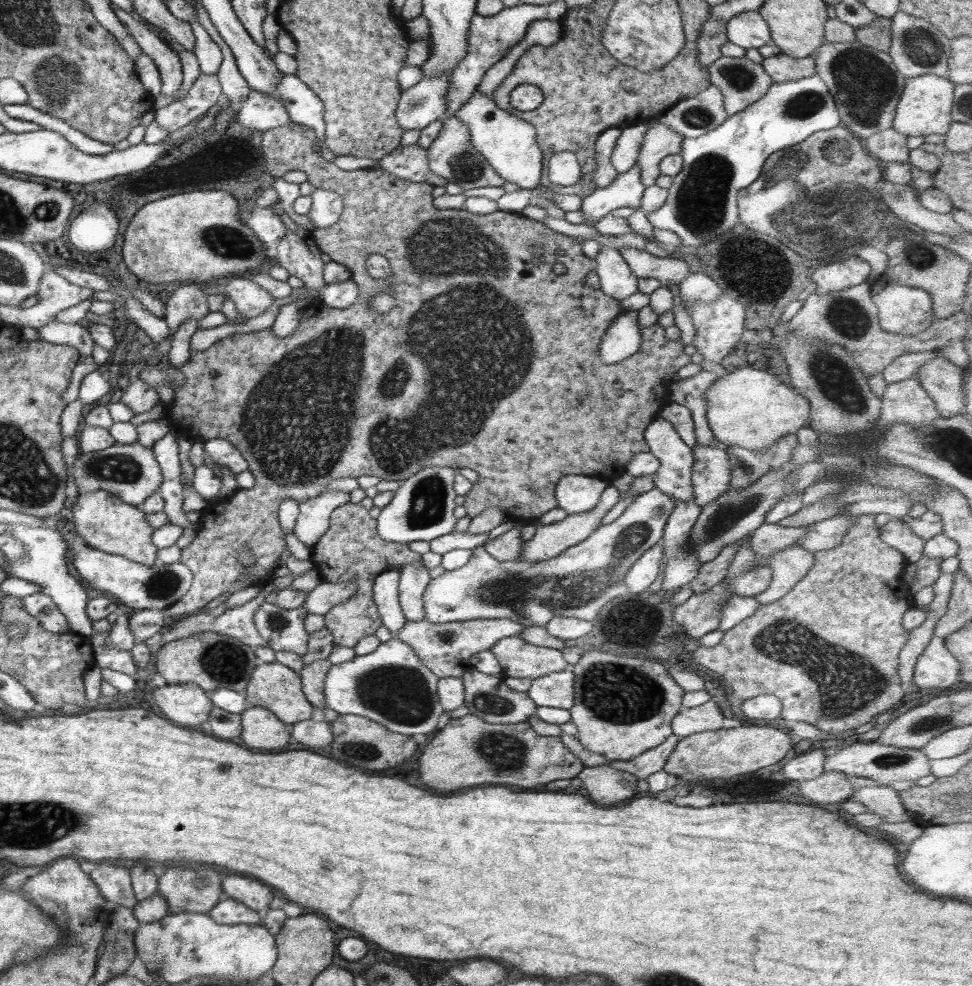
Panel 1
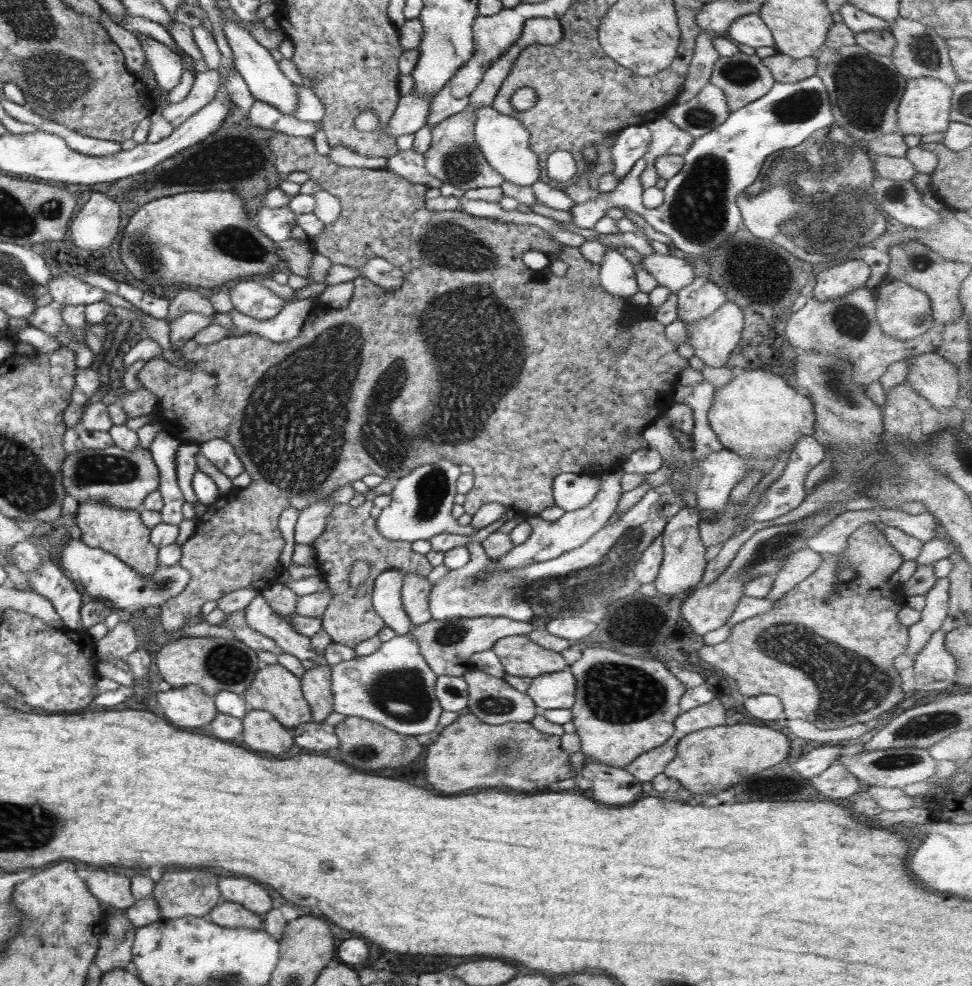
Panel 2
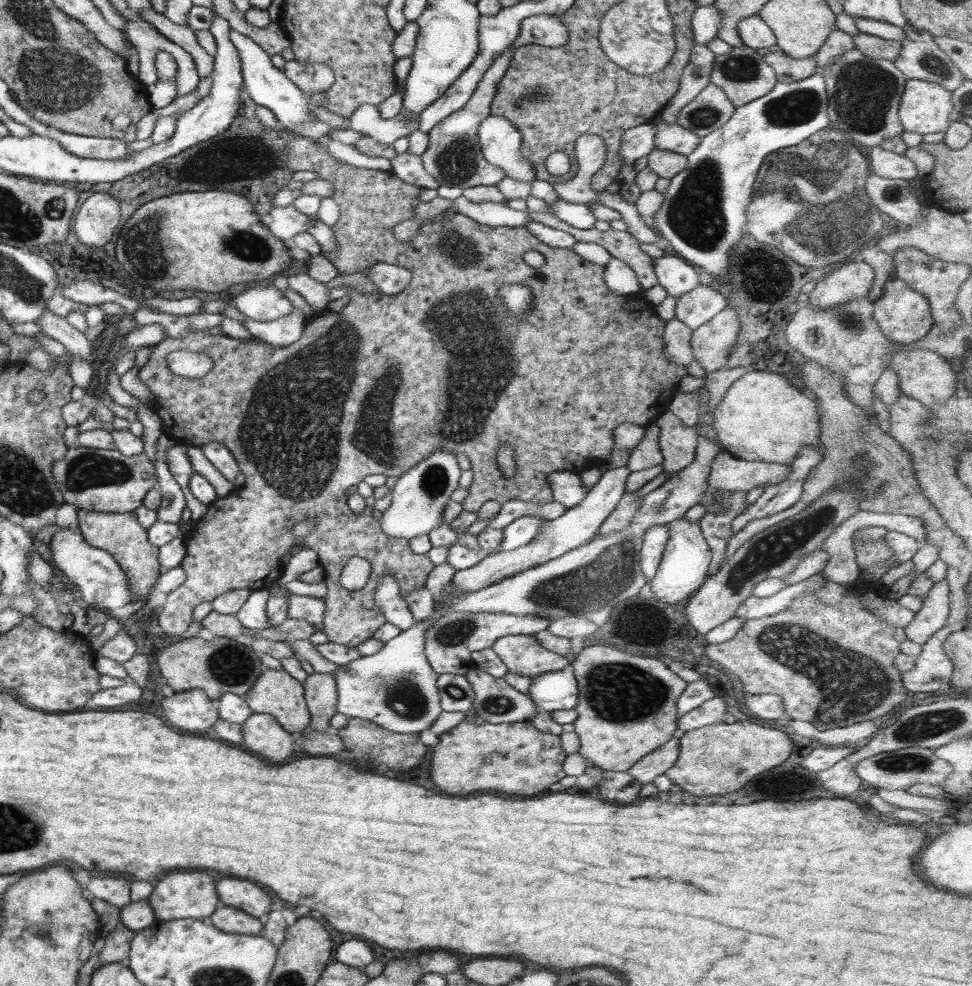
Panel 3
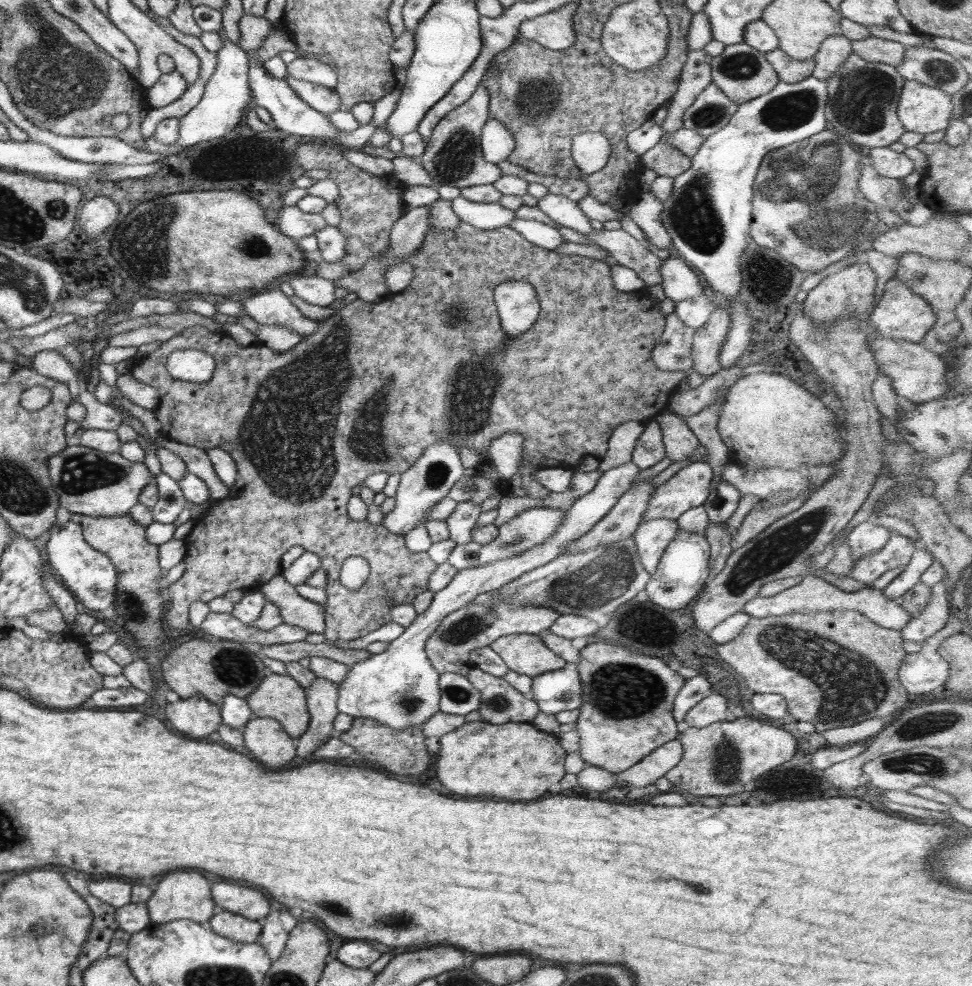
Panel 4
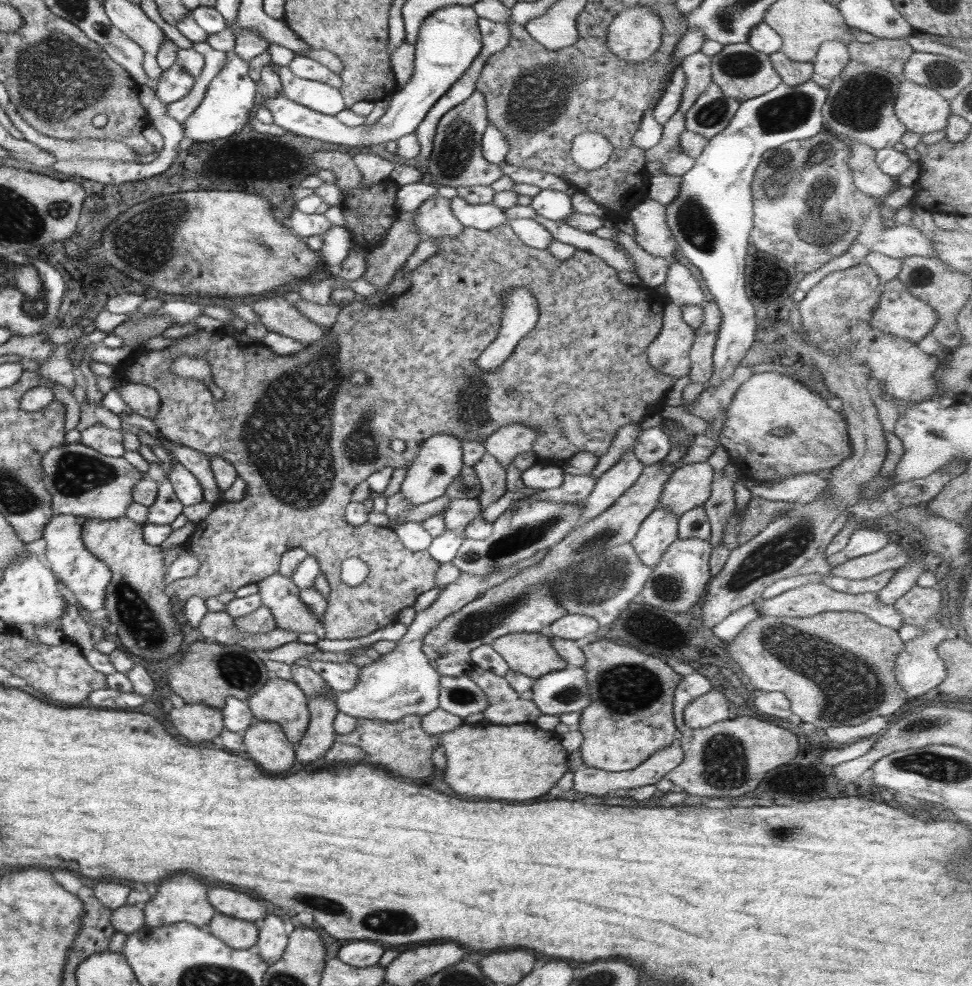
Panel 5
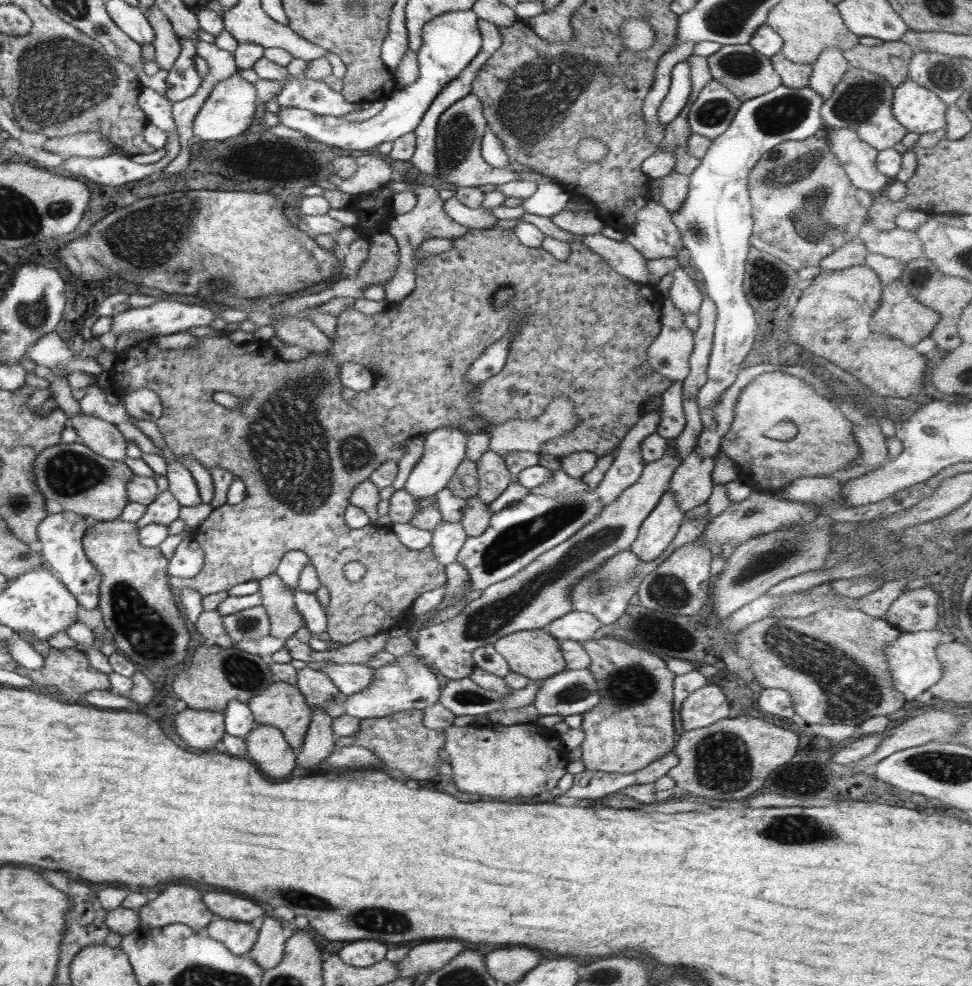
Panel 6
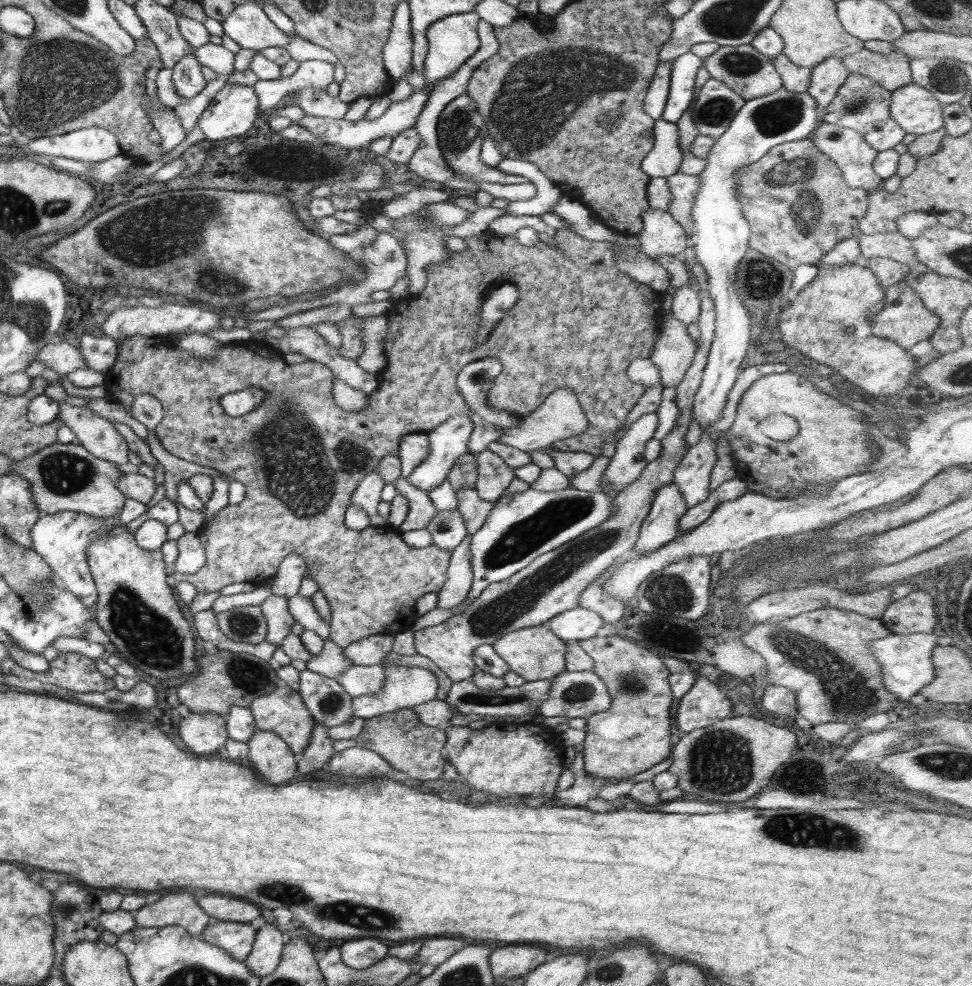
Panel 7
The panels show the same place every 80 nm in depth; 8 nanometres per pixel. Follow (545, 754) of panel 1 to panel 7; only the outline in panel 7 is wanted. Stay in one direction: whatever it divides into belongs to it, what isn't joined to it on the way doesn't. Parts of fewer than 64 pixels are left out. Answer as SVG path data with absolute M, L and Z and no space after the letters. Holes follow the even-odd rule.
M498 721L490 726L453 726L443 731L447 734L444 755L454 765L460 776L484 792L496 796L508 794L550 794L557 788L556 782L564 772L564 747L558 733L542 724L523 724ZM482 728L482 730L478 730Z

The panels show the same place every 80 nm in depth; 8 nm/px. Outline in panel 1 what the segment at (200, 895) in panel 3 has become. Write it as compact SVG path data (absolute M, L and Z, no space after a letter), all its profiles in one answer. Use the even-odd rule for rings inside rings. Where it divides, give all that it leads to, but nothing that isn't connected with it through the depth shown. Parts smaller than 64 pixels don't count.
M172 867L158 879L157 894L168 903L168 915L208 914L224 898L222 878L214 870Z

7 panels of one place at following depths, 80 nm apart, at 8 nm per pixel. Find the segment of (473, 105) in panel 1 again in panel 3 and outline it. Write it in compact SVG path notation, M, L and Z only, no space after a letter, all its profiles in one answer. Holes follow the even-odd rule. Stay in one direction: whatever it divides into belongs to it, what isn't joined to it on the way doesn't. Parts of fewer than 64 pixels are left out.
M489 114L478 127L478 138L482 156L490 164L501 168L506 175L529 183L537 178L533 162L521 155L522 134L507 118Z

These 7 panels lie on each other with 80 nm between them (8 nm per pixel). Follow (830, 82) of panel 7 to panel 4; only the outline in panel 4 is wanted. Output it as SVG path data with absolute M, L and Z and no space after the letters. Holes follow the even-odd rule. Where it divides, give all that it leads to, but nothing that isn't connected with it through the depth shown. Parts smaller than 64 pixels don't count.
M844 35L826 38L812 58L815 62L812 77L827 82L852 52L851 40Z

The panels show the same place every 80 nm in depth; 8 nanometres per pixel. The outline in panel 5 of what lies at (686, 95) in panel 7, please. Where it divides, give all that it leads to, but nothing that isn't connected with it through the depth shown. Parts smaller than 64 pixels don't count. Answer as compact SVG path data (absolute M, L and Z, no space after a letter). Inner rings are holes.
M678 65L672 72L672 80L667 85L663 95L656 102L653 110L653 117L661 125L666 124L670 117L678 110L682 93L686 86L684 69Z

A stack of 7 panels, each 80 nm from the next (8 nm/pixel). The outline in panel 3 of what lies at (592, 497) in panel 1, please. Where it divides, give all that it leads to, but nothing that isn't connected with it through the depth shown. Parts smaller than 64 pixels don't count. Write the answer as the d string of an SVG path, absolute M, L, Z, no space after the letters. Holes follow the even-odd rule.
M561 470L551 472L547 476L551 491L553 492L553 500L560 502L566 508L572 508L579 505L584 500L584 496L591 489L586 486L579 474Z

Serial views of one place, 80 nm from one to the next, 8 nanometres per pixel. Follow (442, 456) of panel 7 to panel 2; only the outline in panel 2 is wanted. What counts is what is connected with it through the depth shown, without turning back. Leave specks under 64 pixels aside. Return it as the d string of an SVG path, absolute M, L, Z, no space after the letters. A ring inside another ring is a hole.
M440 459L418 466L410 474L398 479L391 493L391 503L382 509L382 513L375 520L380 534L390 540L407 543L415 540L429 540L440 533L464 536L473 534L476 530L471 524L460 526L457 519L452 518L451 515L457 493L456 483L460 475L459 465Z

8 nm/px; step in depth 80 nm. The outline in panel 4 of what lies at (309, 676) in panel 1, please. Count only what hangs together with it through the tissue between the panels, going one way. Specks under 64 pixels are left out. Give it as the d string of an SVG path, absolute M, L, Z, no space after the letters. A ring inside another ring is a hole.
M317 678L310 688L305 689L307 696L307 709L310 713L308 728L298 737L293 738L295 744L296 756L309 759L313 757L314 752L333 735L333 722L338 716L337 700L339 699L339 688L331 681L325 678Z

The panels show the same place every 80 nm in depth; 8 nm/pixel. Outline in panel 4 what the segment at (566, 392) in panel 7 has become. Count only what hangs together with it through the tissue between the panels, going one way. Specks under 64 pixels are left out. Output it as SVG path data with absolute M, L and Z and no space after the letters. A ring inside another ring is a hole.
M518 433L501 434L490 443L487 454L502 479L508 480L518 470L523 445L523 436Z

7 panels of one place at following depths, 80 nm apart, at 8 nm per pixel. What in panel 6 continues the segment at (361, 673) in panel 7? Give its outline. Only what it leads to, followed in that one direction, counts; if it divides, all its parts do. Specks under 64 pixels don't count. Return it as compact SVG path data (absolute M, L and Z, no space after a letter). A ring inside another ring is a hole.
M327 663L320 671L327 674L346 696L362 692L375 679L375 669L363 664Z

